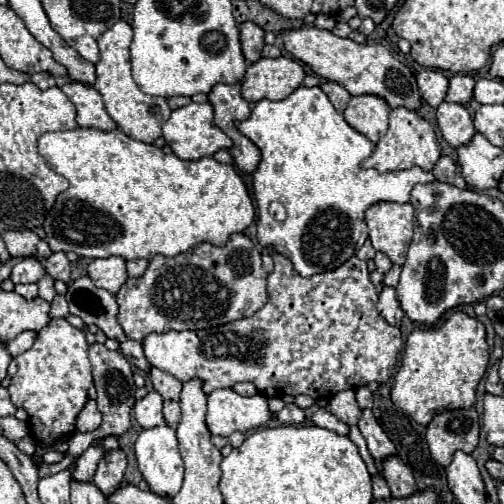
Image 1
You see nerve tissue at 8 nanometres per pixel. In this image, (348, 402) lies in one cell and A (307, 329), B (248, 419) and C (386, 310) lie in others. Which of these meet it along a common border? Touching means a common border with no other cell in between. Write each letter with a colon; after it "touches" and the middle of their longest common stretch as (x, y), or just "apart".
A: touches (341, 391)
B: apart
C: apart

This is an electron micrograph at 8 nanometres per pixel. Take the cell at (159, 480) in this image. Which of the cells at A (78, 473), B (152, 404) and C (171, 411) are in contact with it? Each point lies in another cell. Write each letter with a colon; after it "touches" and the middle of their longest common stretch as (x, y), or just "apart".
A: apart
B: touches (153, 427)
C: touches (168, 425)

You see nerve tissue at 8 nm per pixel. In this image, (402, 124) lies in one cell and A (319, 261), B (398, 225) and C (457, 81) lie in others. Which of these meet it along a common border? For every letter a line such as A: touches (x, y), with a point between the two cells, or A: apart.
A: touches (391, 170)
B: apart
C: apart

